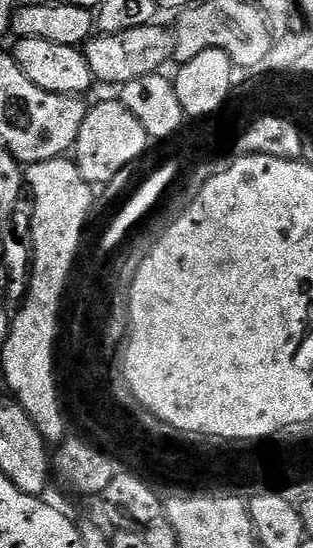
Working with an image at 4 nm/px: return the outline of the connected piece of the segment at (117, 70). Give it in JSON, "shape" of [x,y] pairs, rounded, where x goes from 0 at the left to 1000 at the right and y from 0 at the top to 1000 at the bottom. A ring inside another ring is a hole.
{"shape":[[[514,44],[419,51],[406,58],[364,62],[300,60],[268,86],[278,117],[291,117],[291,131],[313,151],[339,150],[348,157],[383,161],[419,146],[444,146],[444,139],[505,133],[556,104],[553,64]]]}

